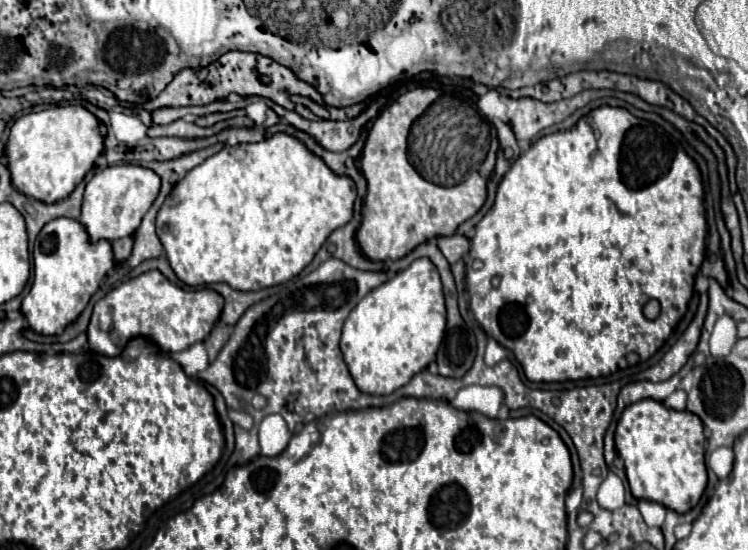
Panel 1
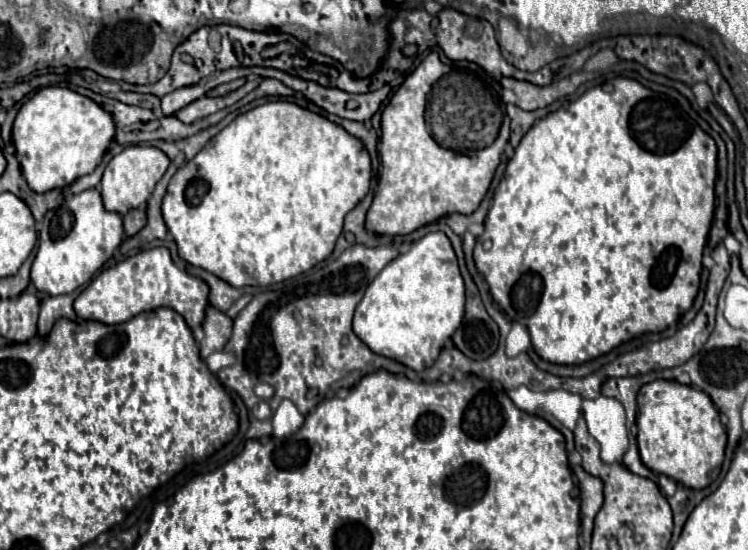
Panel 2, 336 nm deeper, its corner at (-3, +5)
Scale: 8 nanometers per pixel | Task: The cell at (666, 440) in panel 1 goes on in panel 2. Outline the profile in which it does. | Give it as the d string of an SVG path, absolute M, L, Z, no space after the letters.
M672 380L644 384L638 394L636 426L640 458L652 472L664 474L694 490L702 490L718 478L724 460L726 430L716 406L702 390Z

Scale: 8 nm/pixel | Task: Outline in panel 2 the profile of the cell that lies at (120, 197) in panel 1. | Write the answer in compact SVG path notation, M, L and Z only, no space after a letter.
M128 146L120 154L116 154L102 176L100 182L100 194L104 200L104 208L108 212L116 212L120 216L128 214L134 208L142 208L152 194L156 182L164 176L170 160L162 150L156 150L152 146Z

